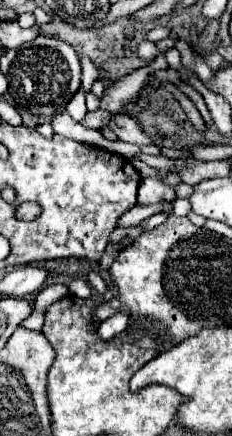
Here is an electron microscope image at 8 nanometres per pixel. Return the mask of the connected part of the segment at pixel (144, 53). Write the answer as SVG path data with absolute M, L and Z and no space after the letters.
M142 40L140 44L138 44L138 56L142 58L142 60L154 60L154 56L158 56L160 54L160 50L154 46L154 42L148 42L148 40Z

